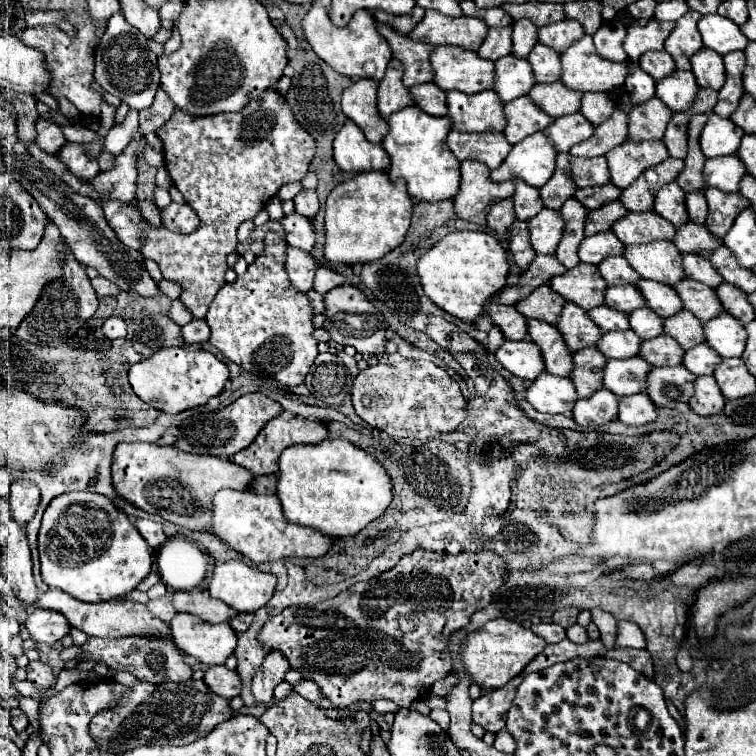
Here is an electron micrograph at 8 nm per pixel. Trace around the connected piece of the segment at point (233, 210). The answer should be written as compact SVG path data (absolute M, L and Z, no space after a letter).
M275 90L263 92L261 98L251 100L251 104L247 104L247 108L243 108L237 114L215 114L205 118L193 118L187 112L177 110L171 116L171 120L157 130L157 136L163 140L165 168L177 190L183 194L185 202L197 212L201 224L193 234L183 236L171 232L164 226L154 228L145 218L141 218L143 224L141 254L159 264L165 280L181 284L183 290L179 300L187 306L193 318L203 320L211 300L225 284L227 272L225 260L231 252L235 252L239 224L253 220L257 212L261 212L265 204L279 192L283 184L299 182L305 176L315 154L315 140L297 124L285 98Z

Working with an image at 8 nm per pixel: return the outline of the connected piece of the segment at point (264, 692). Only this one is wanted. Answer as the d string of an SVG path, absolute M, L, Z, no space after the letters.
M269 652L253 676L253 698L257 704L269 704L273 700L273 688L283 682L289 662L279 652Z

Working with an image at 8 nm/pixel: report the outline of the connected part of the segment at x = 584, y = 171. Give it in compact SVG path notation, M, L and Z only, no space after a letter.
M571 156L571 176L577 188L607 184L609 168L607 168L605 156L597 156L597 158L573 158Z

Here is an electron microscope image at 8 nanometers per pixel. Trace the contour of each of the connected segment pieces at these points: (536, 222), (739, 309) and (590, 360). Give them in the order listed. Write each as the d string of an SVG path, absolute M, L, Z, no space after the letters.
M543 208L529 222L529 242L537 254L553 254L561 234L563 234L563 218L557 210Z
M723 282L715 288L715 292L723 304L723 310L735 316L741 324L747 324L755 318L755 312L751 310L751 304L747 302L747 294L743 294L739 288Z
M595 346L573 352L571 358L573 358L573 372L569 378L575 384L577 396L589 398L595 390L603 388L603 364L607 358Z

